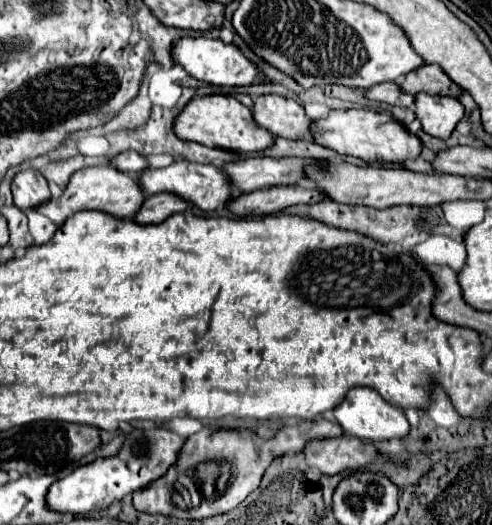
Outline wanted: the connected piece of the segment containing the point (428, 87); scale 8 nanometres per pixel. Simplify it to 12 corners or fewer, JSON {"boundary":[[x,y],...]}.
{"boundary":[[437,65],[411,71],[401,89],[411,95],[459,97],[463,89]]}

